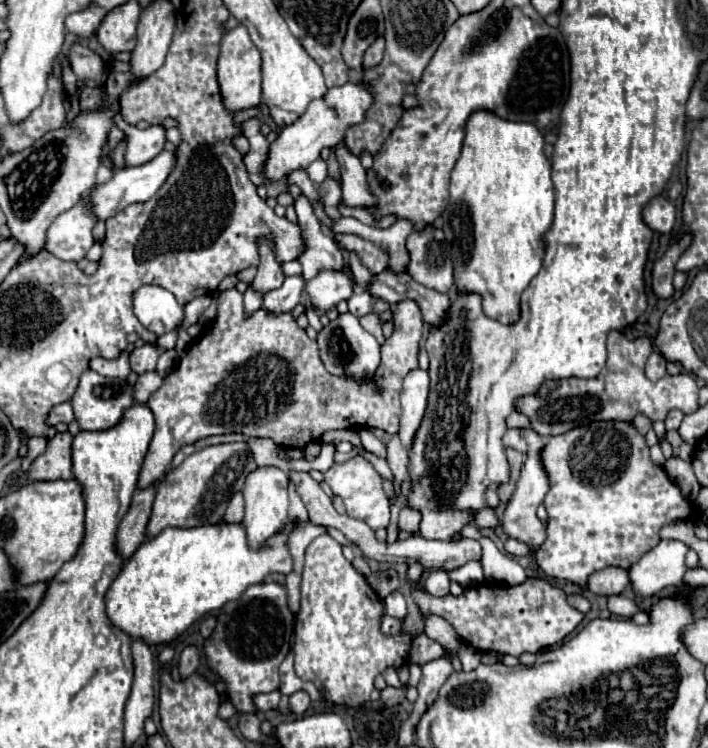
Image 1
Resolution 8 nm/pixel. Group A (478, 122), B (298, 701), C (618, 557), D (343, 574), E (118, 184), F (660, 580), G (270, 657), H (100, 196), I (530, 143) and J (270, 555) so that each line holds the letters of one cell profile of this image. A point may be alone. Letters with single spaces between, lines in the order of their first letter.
A I
B
C
D
E H
F
G
J

